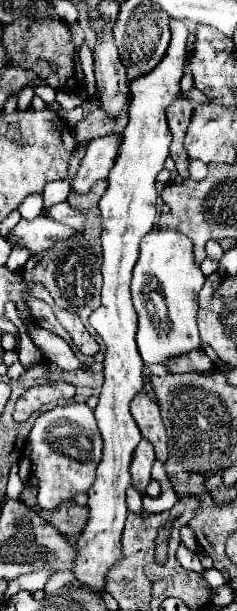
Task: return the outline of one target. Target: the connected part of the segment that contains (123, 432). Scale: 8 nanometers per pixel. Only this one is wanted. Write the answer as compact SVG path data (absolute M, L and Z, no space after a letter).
M171 18L171 42L163 60L141 78L131 82L131 100L129 100L129 122L123 130L123 142L119 154L109 172L109 188L99 202L103 214L103 290L101 306L89 316L91 326L103 338L107 352L103 360L103 390L99 394L99 404L95 408L95 420L103 436L103 458L97 466L97 480L89 488L89 520L77 540L77 560L73 574L79 582L103 590L107 570L121 558L121 532L127 520L127 502L125 492L131 486L129 466L133 460L133 450L141 442L141 432L129 414L129 402L135 394L143 390L143 360L135 344L137 332L137 312L131 304L131 272L139 258L139 244L145 234L155 228L155 176L163 170L165 158L169 156L171 132L165 120L165 108L181 94L179 80L185 68L185 50L189 28L187 22Z

